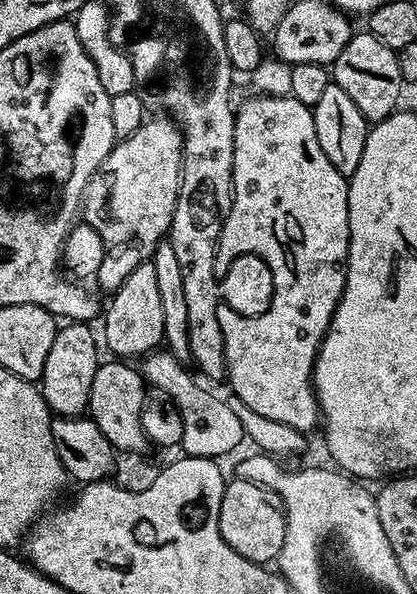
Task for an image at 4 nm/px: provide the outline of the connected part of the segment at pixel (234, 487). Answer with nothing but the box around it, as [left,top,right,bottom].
[219,477,287,566]

